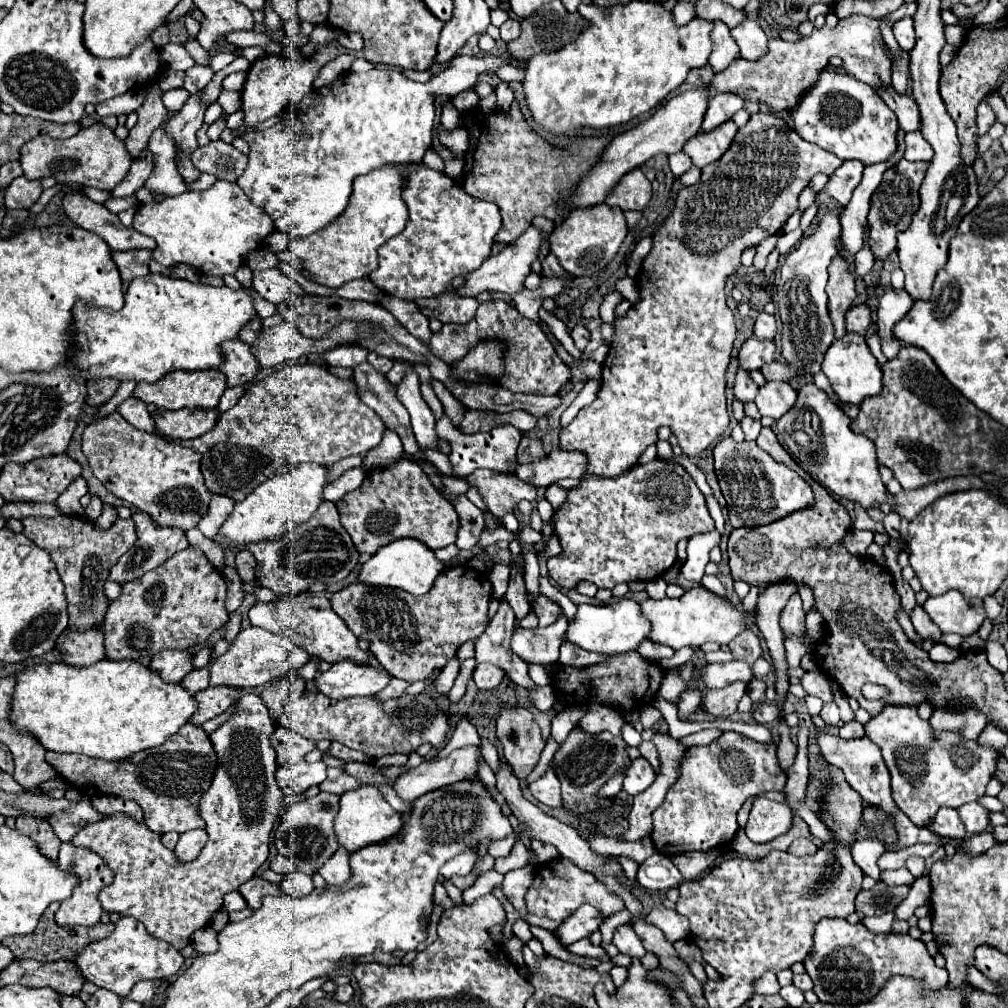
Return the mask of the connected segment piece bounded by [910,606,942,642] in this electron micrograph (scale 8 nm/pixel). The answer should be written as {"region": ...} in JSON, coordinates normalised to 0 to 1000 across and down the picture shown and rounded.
{"region":[[[909,601],[909,603],[905,605],[903,615],[905,615],[905,619],[907,619],[909,627],[911,627],[916,634],[927,633],[929,637],[933,637],[933,629],[935,629],[935,627],[933,627],[933,623],[931,623],[929,619],[925,619],[925,617],[923,617],[923,613],[921,613],[921,609],[917,607],[917,603],[915,603],[915,601]]]}

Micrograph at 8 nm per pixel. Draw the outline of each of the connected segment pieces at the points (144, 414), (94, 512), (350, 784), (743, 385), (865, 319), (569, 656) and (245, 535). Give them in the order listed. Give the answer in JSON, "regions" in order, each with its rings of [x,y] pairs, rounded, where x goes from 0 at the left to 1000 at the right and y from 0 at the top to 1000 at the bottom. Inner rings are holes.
{"regions":[[[[129,393],[127,397],[123,397],[123,399],[117,403],[117,409],[119,409],[119,413],[121,413],[123,417],[127,417],[133,425],[139,425],[139,427],[143,427],[143,429],[147,429],[147,431],[157,431],[157,427],[155,427],[155,423],[153,423],[153,417],[149,415],[143,399],[139,399],[139,397],[135,397],[135,395]]],[[[91,492],[91,498],[89,502],[83,506],[83,514],[87,518],[95,518],[95,514],[101,510],[101,496],[97,492]]],[[[337,770],[337,772],[333,772],[333,774],[323,772],[323,774],[317,778],[319,784],[329,786],[329,788],[341,788],[341,786],[351,784],[351,782],[355,782],[355,780],[357,780],[357,778],[353,776],[353,772],[347,772],[347,770]]],[[[732,367],[730,369],[730,381],[728,381],[728,395],[734,401],[748,399],[750,387],[752,387],[752,383],[742,375],[742,369],[740,367]]],[[[853,302],[853,304],[847,304],[841,308],[841,312],[839,312],[839,327],[841,329],[857,333],[861,323],[863,323],[863,306],[859,302]]],[[[558,639],[556,643],[556,653],[554,657],[558,661],[569,661],[569,663],[579,663],[581,659],[595,659],[603,655],[605,651],[593,651],[589,647],[581,647],[569,639]]],[[[317,460],[294,462],[294,466],[282,472],[272,472],[264,476],[262,480],[252,484],[252,488],[246,490],[242,498],[236,498],[226,516],[220,520],[218,530],[212,534],[212,538],[222,546],[222,560],[232,562],[232,552],[238,546],[244,546],[246,540],[280,534],[286,526],[306,518],[306,514],[313,508],[313,504],[319,498],[323,466],[325,462]]]]}

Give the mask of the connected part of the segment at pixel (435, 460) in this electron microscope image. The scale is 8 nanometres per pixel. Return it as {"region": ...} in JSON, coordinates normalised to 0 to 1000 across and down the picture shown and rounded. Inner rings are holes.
{"region":[[[421,446],[421,450],[423,450],[423,454],[440,470],[440,472],[444,472],[444,474],[454,474],[452,470],[450,470],[450,466],[448,466],[448,462],[446,462],[446,456],[444,456],[444,452],[442,450],[438,450],[438,448],[431,448],[431,446]]]}

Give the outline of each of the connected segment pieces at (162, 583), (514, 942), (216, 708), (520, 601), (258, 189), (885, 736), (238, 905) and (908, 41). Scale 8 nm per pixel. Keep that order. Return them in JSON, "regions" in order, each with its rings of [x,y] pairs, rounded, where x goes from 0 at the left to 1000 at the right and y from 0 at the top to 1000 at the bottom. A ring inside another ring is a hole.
{"regions":[[[[194,542],[167,554],[141,573],[121,579],[121,589],[109,597],[103,611],[103,645],[107,655],[145,657],[161,645],[187,645],[204,639],[208,629],[224,621],[224,579],[218,567]]],[[[510,929],[510,931],[504,933],[500,938],[502,938],[502,942],[504,942],[508,954],[510,954],[512,958],[520,958],[520,952],[518,952],[518,938],[520,938],[520,935]]],[[[214,681],[214,683],[204,683],[200,687],[194,687],[192,692],[196,696],[196,704],[194,708],[190,708],[187,716],[198,720],[204,714],[224,706],[236,694],[236,685],[228,681]]],[[[516,550],[512,554],[506,554],[506,573],[504,573],[502,595],[508,601],[514,617],[526,607],[526,597],[522,593],[522,583],[520,583],[520,573],[518,573],[518,563],[520,562],[522,562],[520,550]]],[[[452,54],[444,67],[423,83],[401,77],[395,67],[371,67],[361,73],[339,73],[337,77],[333,77],[333,81],[312,89],[308,95],[288,107],[288,111],[282,113],[272,127],[248,131],[242,135],[242,139],[248,143],[246,165],[234,183],[242,188],[244,194],[248,194],[248,200],[254,200],[254,204],[262,206],[272,218],[274,226],[284,230],[286,234],[306,234],[310,230],[315,230],[341,210],[349,192],[349,179],[355,173],[361,173],[381,163],[419,159],[421,151],[429,143],[429,125],[433,115],[431,97],[435,93],[456,93],[464,89],[464,85],[470,85],[478,71],[490,73],[500,63],[522,67],[522,60],[508,60],[488,54],[482,54],[480,58],[464,58],[460,54]]],[[[879,700],[857,718],[859,730],[873,740],[885,770],[885,792],[889,800],[909,817],[921,821],[933,802],[952,802],[976,790],[988,766],[988,744],[972,740],[970,732],[952,732],[948,726],[925,728],[921,714],[915,714],[909,700]]],[[[226,885],[222,889],[222,899],[220,901],[226,903],[226,905],[230,905],[230,903],[242,903],[244,901],[244,893],[242,893],[242,889],[238,885]]],[[[895,18],[893,22],[887,22],[885,30],[887,30],[889,42],[891,42],[899,52],[903,52],[903,50],[907,48],[907,42],[909,42],[909,34],[907,34],[907,26],[905,26],[905,18]]]]}

